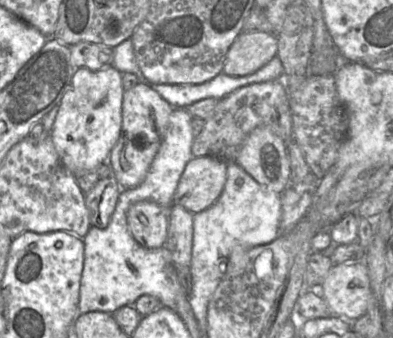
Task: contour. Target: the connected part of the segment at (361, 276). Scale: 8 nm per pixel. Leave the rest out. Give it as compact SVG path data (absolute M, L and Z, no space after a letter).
M364 263L333 265L322 285L309 290L325 300L333 316L349 322L367 311L372 296L368 268Z

